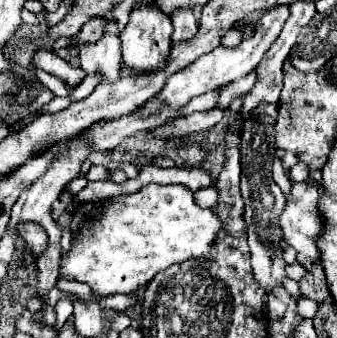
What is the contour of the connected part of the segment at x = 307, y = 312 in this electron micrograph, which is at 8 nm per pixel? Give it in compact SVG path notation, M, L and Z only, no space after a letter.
M301 298L298 301L297 313L305 319L312 319L318 309L319 305L313 300Z

